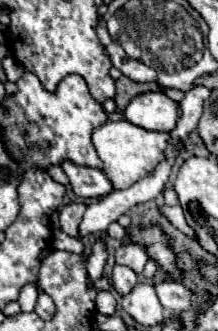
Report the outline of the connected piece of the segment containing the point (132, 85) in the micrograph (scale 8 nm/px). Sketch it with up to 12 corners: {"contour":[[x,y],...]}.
{"contour":[[127,76],[115,80],[117,112],[143,92],[161,90],[159,84],[139,84]]}

